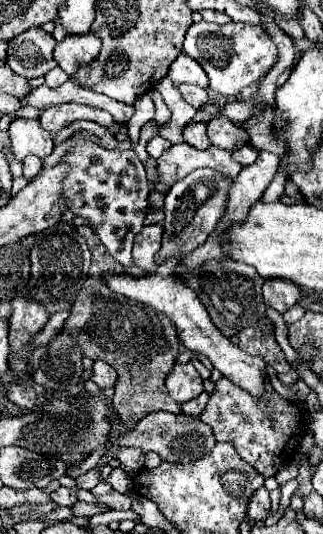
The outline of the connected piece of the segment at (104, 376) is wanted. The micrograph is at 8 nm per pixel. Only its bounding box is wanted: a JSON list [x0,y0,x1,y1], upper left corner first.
[89,361,117,389]

